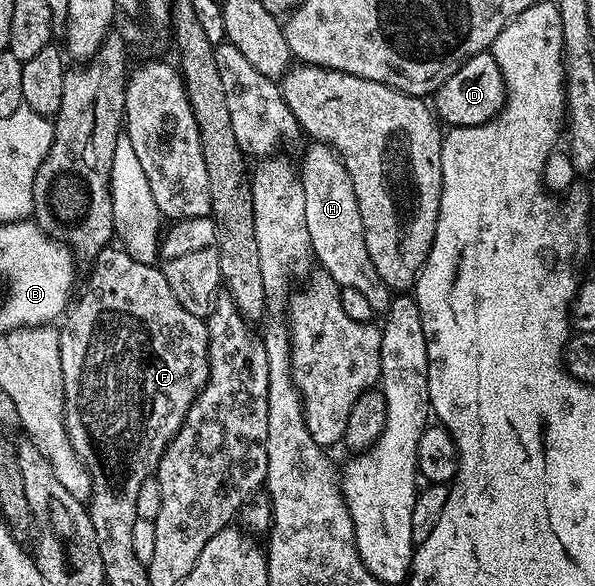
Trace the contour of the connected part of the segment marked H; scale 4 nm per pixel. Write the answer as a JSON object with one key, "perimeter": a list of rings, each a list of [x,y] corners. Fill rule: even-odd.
{"perimeter":[[[318,141],[303,155],[301,178],[305,193],[305,225],[309,229],[309,241],[318,266],[326,271],[340,288],[357,289],[365,296],[375,313],[386,312],[393,292],[377,277],[373,261],[369,261],[369,249],[365,249],[365,233],[361,225],[361,213],[357,205],[357,193],[353,193],[353,181],[339,159],[334,147]]]}

